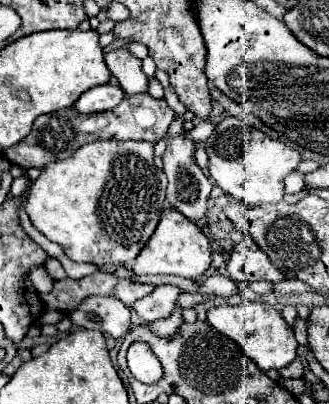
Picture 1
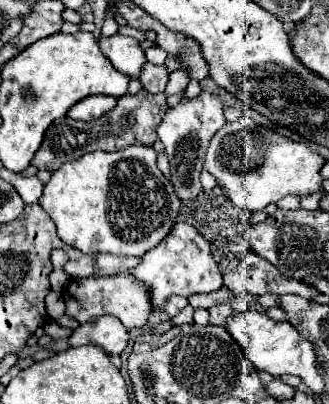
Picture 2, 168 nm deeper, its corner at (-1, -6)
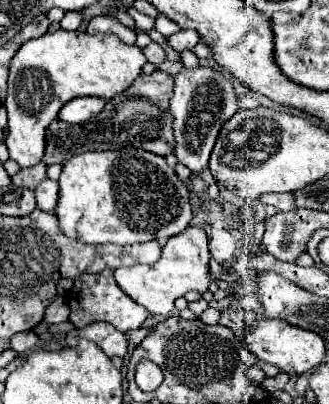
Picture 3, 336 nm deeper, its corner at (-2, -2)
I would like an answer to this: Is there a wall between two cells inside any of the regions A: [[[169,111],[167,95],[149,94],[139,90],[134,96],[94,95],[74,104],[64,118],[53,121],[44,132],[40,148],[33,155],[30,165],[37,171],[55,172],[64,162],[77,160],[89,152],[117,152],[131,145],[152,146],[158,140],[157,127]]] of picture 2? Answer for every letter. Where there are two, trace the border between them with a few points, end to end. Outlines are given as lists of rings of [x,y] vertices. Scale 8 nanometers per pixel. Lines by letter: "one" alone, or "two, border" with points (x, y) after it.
A: two, border (118, 99), (111, 109), (94, 119), (74, 119), (65, 115)

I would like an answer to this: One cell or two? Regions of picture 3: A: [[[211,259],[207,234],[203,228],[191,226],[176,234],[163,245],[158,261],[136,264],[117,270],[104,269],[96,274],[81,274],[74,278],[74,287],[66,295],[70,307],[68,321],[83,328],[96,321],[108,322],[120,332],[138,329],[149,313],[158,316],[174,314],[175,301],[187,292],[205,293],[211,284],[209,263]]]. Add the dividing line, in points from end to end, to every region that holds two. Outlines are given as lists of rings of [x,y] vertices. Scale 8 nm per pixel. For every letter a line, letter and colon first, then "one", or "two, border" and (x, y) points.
A: two, border (113, 271), (113, 280), (117, 286), (149, 312)

